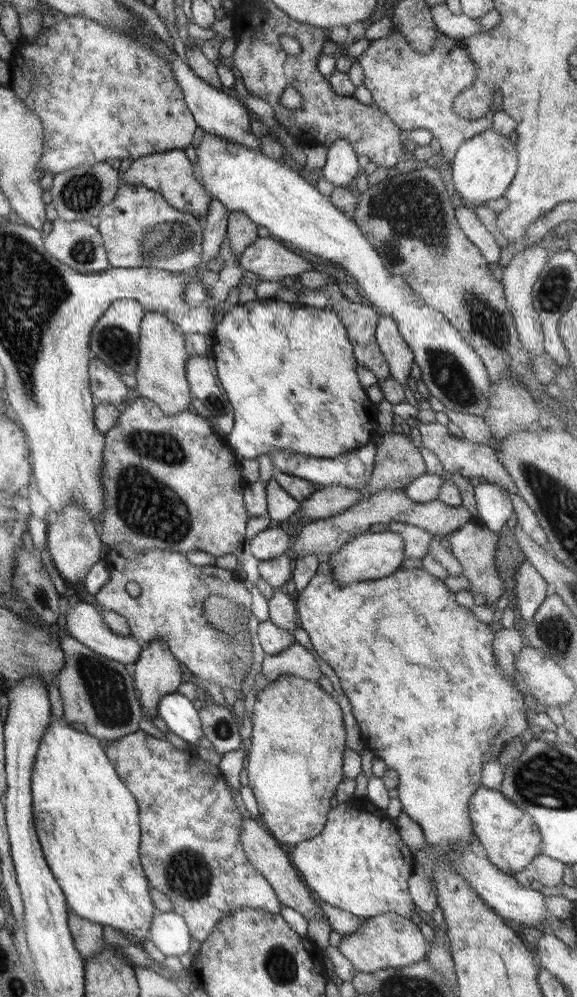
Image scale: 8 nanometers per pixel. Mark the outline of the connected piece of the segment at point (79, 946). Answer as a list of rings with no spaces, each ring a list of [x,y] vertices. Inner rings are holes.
[[[70,910],[67,924],[73,938],[73,948],[76,948],[81,961],[85,962],[89,957],[97,957],[101,953],[104,946],[103,926],[89,922]]]

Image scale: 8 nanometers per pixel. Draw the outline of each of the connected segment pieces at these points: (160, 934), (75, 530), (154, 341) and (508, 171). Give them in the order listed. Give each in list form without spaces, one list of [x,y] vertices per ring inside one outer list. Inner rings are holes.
[[[157,912],[149,927],[148,939],[165,957],[179,957],[189,950],[188,925],[176,912]]]
[[[69,503],[61,512],[52,514],[48,518],[46,531],[46,546],[52,563],[60,577],[69,586],[84,578],[88,570],[99,560],[99,536],[96,534],[93,520],[86,516],[85,511],[77,503]]]
[[[146,311],[139,327],[138,357],[133,376],[136,378],[135,394],[152,400],[167,416],[187,410],[191,394],[185,378],[185,361],[188,357],[183,347],[182,330],[166,316],[155,311]]]
[[[489,128],[460,144],[449,163],[450,174],[447,175],[452,180],[458,202],[474,207],[504,196],[516,173],[516,147],[508,137]]]

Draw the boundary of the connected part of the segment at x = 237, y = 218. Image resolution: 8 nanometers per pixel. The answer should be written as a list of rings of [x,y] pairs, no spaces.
[[[229,211],[226,222],[226,238],[238,262],[243,250],[253,243],[259,236],[256,233],[256,224],[249,217],[239,211]]]

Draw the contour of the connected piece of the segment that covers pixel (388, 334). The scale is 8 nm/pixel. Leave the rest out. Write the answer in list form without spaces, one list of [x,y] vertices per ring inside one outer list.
[[[377,311],[375,340],[388,364],[390,377],[395,379],[403,389],[415,383],[415,369],[412,354],[400,339],[395,321],[389,315]]]

